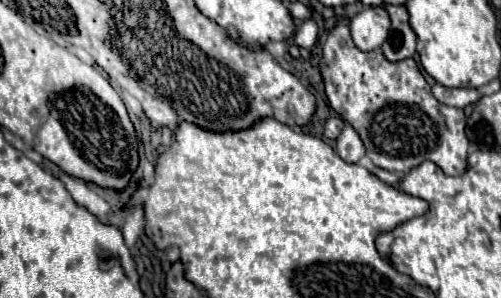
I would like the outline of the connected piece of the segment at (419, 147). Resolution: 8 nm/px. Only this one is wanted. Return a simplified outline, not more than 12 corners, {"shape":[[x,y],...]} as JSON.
{"shape":[[335,26],[331,108],[375,166],[433,160],[465,174],[465,112],[435,100],[413,58],[361,52]]}

